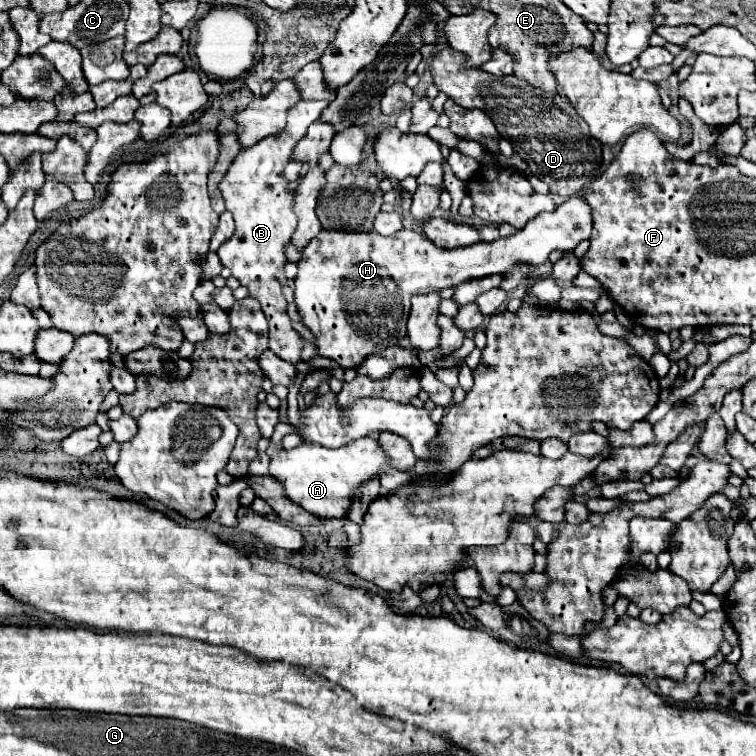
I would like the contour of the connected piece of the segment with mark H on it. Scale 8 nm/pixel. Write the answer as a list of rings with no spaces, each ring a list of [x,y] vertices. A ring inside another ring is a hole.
[[[570,197],[556,211],[542,213],[528,221],[524,229],[518,233],[496,239],[496,241],[480,241],[476,245],[468,245],[464,249],[440,249],[432,245],[432,241],[414,229],[400,229],[390,237],[382,237],[378,233],[348,233],[348,231],[328,231],[322,229],[304,249],[302,259],[298,261],[298,273],[294,277],[294,297],[298,313],[304,317],[304,325],[316,335],[318,353],[322,357],[330,357],[338,361],[342,367],[356,367],[360,361],[372,353],[382,353],[386,347],[394,347],[400,337],[406,335],[406,321],[410,299],[414,295],[426,295],[432,291],[440,291],[444,287],[456,287],[470,279],[488,277],[494,273],[508,273],[516,265],[542,265],[548,261],[552,251],[568,253],[580,241],[590,239],[592,231],[592,215],[590,207],[582,197]]]

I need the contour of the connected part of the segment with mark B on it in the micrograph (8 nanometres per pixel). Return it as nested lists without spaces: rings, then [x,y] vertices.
[[[300,101],[300,105],[294,105],[288,111],[288,125],[284,133],[276,135],[274,139],[262,139],[256,145],[244,147],[220,181],[220,191],[226,201],[226,209],[234,215],[236,231],[226,243],[220,245],[218,257],[222,265],[228,267],[240,281],[240,285],[248,287],[250,297],[260,301],[270,325],[270,351],[292,363],[300,361],[304,339],[292,327],[292,321],[286,313],[288,303],[282,295],[282,285],[276,279],[276,271],[284,269],[284,265],[288,263],[284,251],[286,245],[292,243],[298,221],[294,215],[296,191],[288,187],[290,181],[284,177],[284,167],[288,165],[298,139],[304,137],[308,125],[320,117],[326,105],[328,101]]]

